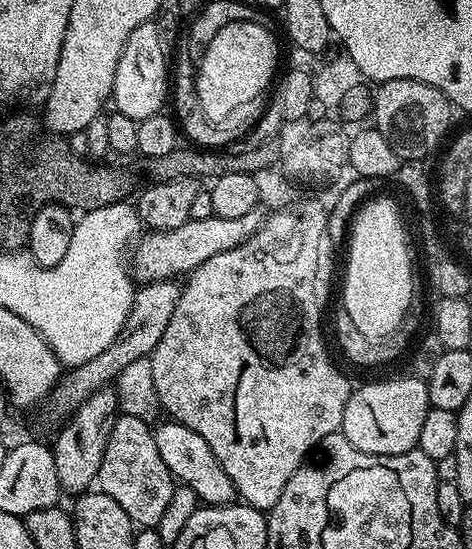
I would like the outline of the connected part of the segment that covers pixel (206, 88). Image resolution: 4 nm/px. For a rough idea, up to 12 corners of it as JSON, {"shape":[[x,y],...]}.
{"shape":[[233,21],[197,61],[193,90],[223,125],[273,83],[267,25]]}

